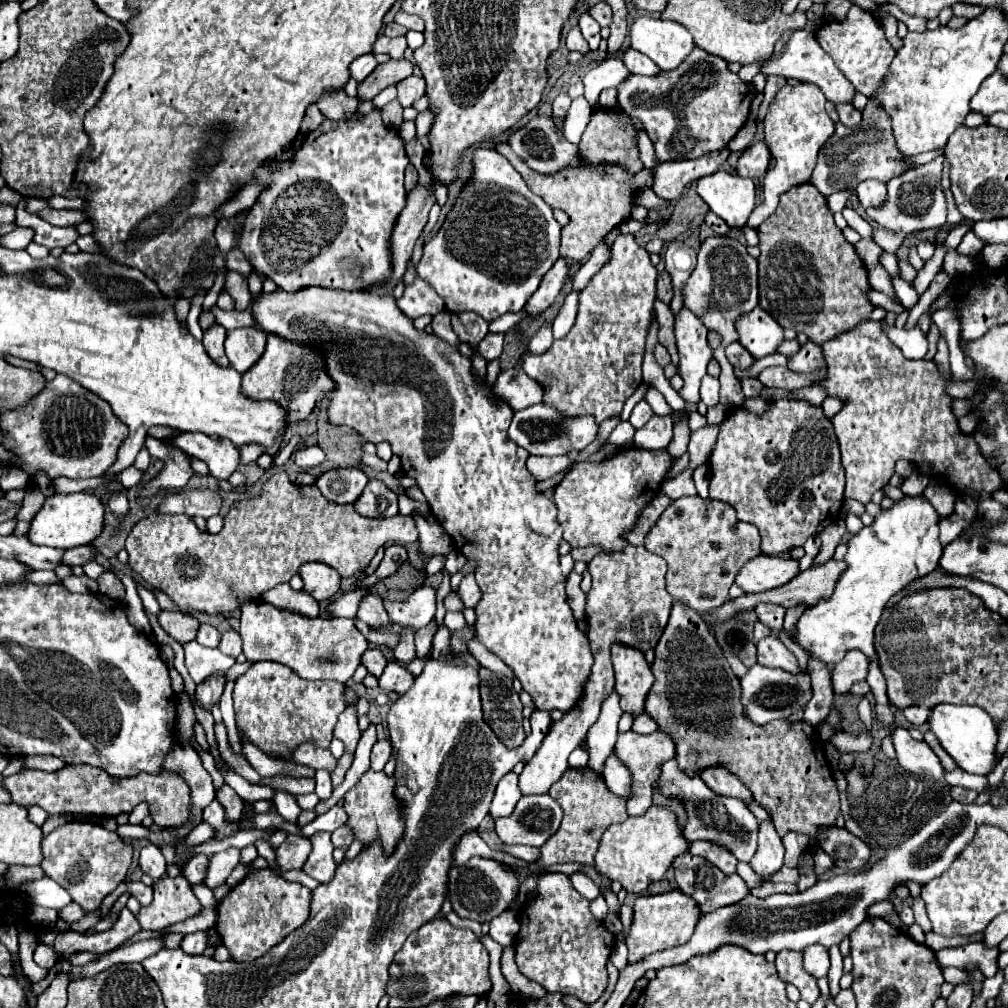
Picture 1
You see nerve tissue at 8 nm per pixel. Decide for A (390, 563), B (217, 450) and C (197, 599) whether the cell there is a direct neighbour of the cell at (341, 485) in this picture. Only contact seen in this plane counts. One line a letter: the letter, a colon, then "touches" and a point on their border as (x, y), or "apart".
A: apart
B: apart
C: touches (329, 499)

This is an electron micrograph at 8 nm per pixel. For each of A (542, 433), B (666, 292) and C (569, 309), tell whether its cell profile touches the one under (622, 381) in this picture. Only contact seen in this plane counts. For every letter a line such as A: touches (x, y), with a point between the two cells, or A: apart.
A: touches (569, 415)
B: touches (655, 286)
C: touches (574, 318)

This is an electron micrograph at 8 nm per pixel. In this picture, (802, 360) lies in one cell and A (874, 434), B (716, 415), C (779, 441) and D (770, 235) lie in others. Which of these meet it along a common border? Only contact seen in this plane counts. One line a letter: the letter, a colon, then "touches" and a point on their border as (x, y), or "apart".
A: touches (823, 356)
B: apart
C: apart
D: touches (814, 342)

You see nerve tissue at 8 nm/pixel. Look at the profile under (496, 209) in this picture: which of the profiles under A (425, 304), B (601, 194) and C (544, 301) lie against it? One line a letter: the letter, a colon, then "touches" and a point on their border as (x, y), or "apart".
A: touches (431, 286)
B: touches (523, 178)
C: touches (540, 282)

